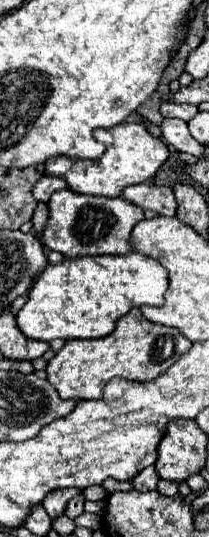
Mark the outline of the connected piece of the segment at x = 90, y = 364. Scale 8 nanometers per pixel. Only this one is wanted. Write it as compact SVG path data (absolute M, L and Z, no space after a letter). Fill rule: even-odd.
M134 308L126 316L122 316L116 322L116 330L104 338L68 340L64 348L48 360L46 380L56 388L62 400L100 398L102 388L110 378L118 376L136 382L158 378L162 372L168 370L168 366L176 362L178 354L182 354L182 350L188 350L190 346L192 344L188 342L188 338L182 338L178 330L152 324L146 318L142 318L138 308Z

